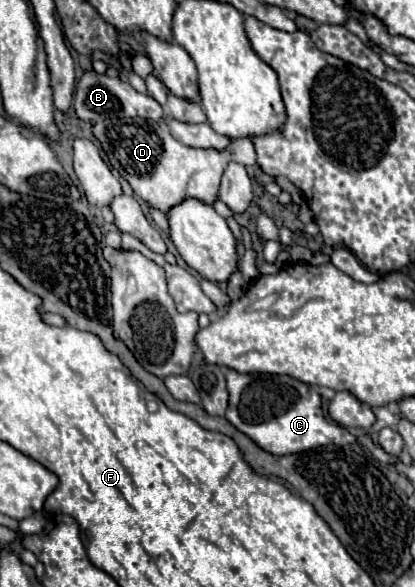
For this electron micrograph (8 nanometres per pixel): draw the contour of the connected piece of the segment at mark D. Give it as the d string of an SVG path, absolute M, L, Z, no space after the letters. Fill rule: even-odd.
M104 119L98 121L92 131L100 139L110 165L130 183L136 197L162 213L168 213L184 199L198 199L214 205L218 201L220 177L230 161L256 167L256 149L250 139L234 139L230 147L232 153L228 153L184 147L164 125L142 119Z

